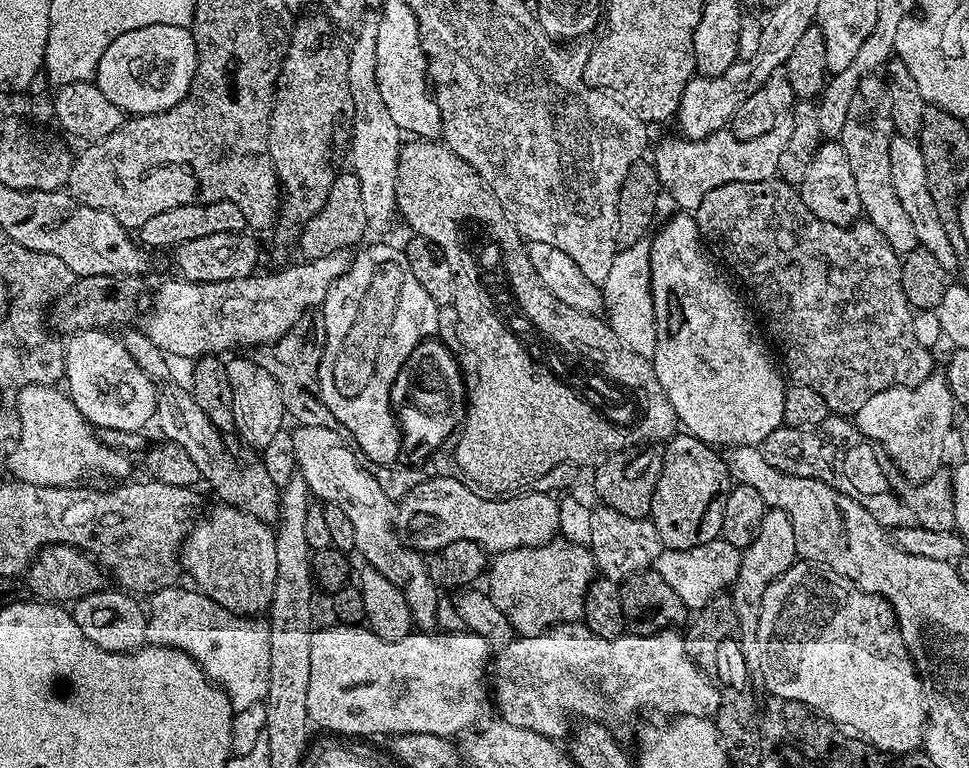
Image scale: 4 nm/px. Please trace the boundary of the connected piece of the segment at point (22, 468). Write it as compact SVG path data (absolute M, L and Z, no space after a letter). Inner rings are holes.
M30 384L22 389L16 399L16 409L20 415L20 435L14 441L14 447L8 454L8 466L11 475L17 480L34 486L54 486L62 488L75 485L84 476L87 468L101 468L116 478L124 478L128 472L129 457L125 453L104 443L97 429L85 420L84 415L74 406L71 396L59 387L51 384Z

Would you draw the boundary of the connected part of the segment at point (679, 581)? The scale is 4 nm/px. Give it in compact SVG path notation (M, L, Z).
M723 538L706 542L702 546L694 546L690 550L674 550L673 548L661 551L657 558L654 570L682 598L682 602L690 610L698 610L703 604L709 604L713 598L731 589L738 578L740 569L741 549L730 546Z

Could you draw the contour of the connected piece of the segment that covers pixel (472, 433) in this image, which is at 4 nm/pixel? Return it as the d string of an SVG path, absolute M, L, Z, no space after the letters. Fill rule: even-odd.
M412 138L401 147L396 182L396 210L399 219L405 220L413 228L411 231L415 235L442 250L442 258L450 266L454 282L450 308L456 318L455 339L460 340L460 345L455 346L454 353L459 361L465 392L472 388L472 416L464 413L458 435L455 437L456 464L460 467L459 475L465 481L471 482L477 489L488 494L508 494L528 486L523 484L528 484L531 480L532 483L540 481L542 474L546 474L546 470L554 470L554 466L558 466L561 460L569 460L577 466L592 466L605 456L611 456L613 452L623 452L642 444L667 442L677 435L676 411L674 406L670 406L670 398L666 398L662 390L662 382L658 382L658 374L651 359L640 357L634 354L633 350L627 349L618 340L607 319L599 315L591 316L582 310L574 310L574 306L570 306L566 300L554 298L554 294L550 294L550 290L542 286L538 274L534 274L534 266L530 266L526 241L510 222L506 210L502 210L502 202L494 198L494 194L486 186L486 182L482 182L480 175L466 161L458 158L458 154L454 154L454 150L450 150L447 144L436 138Z

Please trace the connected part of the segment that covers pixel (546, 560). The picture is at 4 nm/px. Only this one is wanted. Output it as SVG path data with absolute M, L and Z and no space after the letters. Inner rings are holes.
M553 538L539 547L524 547L501 552L491 561L490 571L487 573L486 591L492 601L506 614L513 629L521 636L537 636L539 632L546 632L555 624L574 624L584 615L584 599L586 590L592 585L598 569L592 549L583 543L571 544L568 540Z

